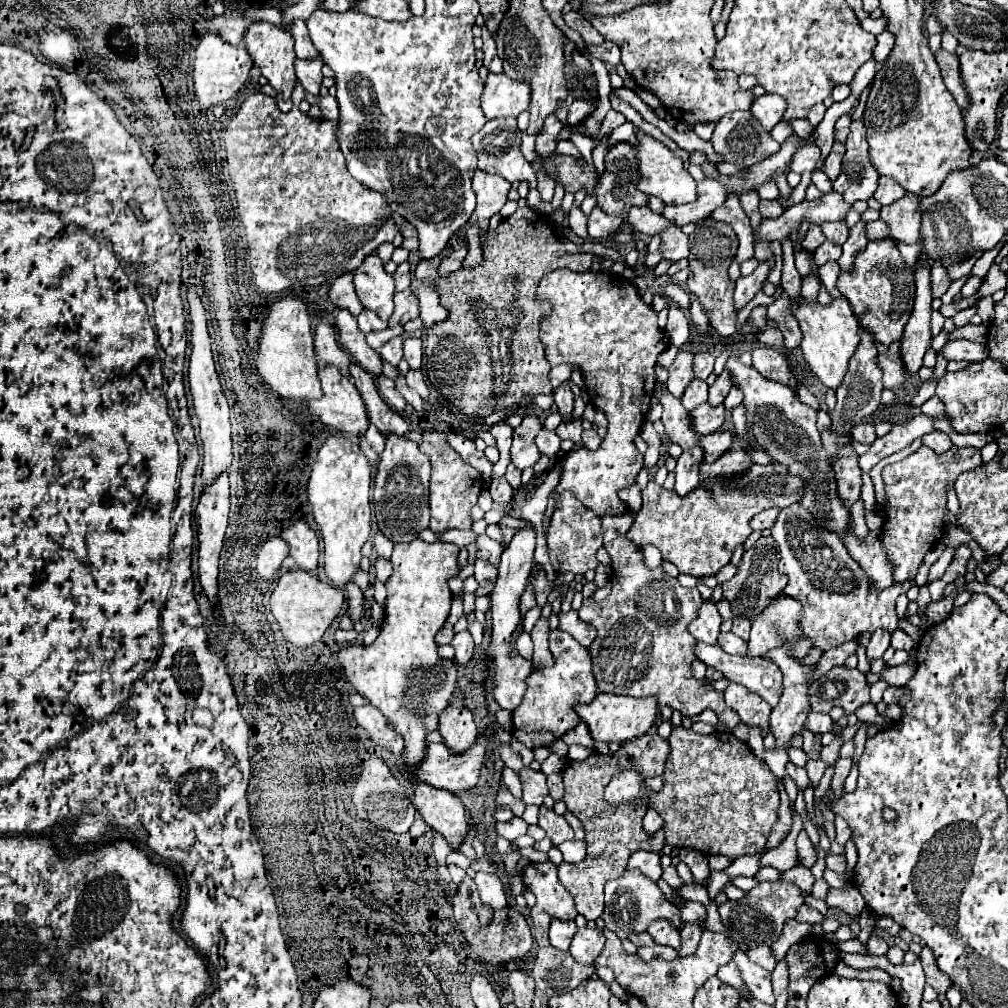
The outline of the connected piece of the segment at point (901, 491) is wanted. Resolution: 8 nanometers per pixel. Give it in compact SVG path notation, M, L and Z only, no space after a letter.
M920 446L908 458L890 464L882 470L886 488L886 522L882 528L882 542L888 558L894 562L894 580L914 580L924 554L940 542L946 516L946 486L956 482L958 474L980 466L980 450L952 446L946 454L936 456L930 448Z

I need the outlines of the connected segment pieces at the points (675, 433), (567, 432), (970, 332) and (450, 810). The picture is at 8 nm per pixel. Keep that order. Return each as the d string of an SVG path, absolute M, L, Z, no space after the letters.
M662 390L660 404L664 408L662 424L666 428L668 438L674 444L682 446L682 450L694 448L699 443L699 438L696 432L690 430L690 416L688 416L688 410L682 406L682 402L674 398L668 390Z
M572 420L572 422L562 422L554 432L560 436L560 440L566 440L570 438L572 442L580 442L580 434L582 434L583 428L580 426L582 420Z
M968 323L962 328L955 328L954 331L949 334L948 340L966 339L971 342L986 342L987 333L988 328L986 326Z
M414 782L414 788L416 788L414 806L424 818L424 822L432 830L442 834L448 846L458 852L468 832L468 822L466 822L462 802L450 792L426 784Z

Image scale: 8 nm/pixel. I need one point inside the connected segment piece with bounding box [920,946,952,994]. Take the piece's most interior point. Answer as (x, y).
(938, 980)

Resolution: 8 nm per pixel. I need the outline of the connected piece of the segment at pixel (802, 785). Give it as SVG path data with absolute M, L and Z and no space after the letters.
M790 762L790 764L786 766L786 770L788 770L788 776L794 780L794 784L796 784L798 790L806 790L806 788L808 788L810 780L808 780L804 768L796 768L796 766Z

